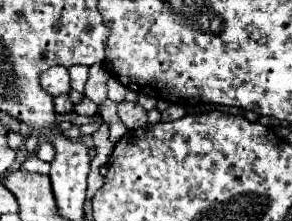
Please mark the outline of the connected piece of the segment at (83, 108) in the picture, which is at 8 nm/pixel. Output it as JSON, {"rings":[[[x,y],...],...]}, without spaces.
{"rings":[[[83,97],[83,101],[81,101],[81,103],[73,105],[73,111],[75,111],[77,115],[87,115],[87,117],[91,117],[91,115],[95,115],[95,113],[97,113],[97,105],[95,105],[91,99]]]}

